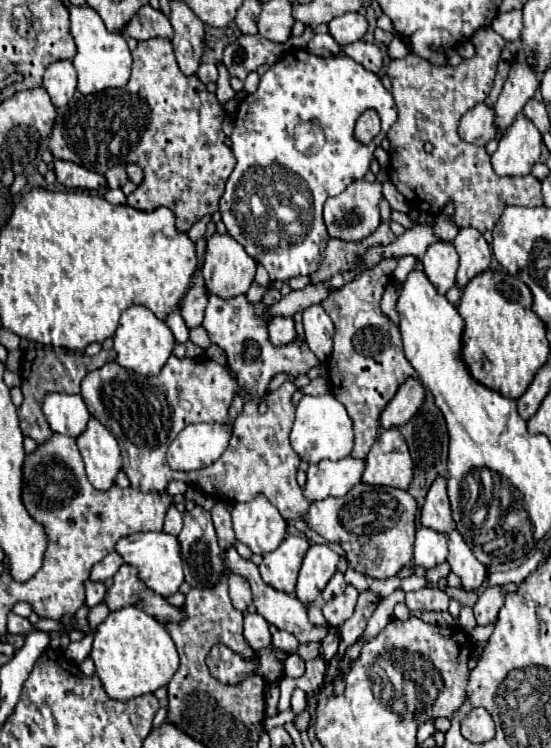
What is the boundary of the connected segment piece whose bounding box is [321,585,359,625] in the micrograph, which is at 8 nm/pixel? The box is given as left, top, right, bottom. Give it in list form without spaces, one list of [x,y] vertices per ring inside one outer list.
[[[347,585],[347,591],[339,597],[333,597],[329,603],[321,603],[321,611],[329,625],[341,625],[347,621],[349,615],[353,615],[355,603],[357,603],[359,591],[353,585]]]

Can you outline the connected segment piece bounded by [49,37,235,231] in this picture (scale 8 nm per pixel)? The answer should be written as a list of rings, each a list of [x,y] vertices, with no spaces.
[[[147,39],[139,41],[133,51],[131,77],[125,87],[105,89],[93,95],[77,95],[71,101],[69,113],[53,129],[49,149],[55,159],[73,161],[89,171],[105,173],[115,165],[137,163],[143,169],[143,183],[127,195],[127,203],[141,211],[153,211],[161,205],[175,211],[177,229],[189,231],[195,221],[205,215],[211,215],[219,209],[221,191],[225,189],[225,179],[229,179],[235,159],[233,151],[225,145],[225,133],[221,131],[225,111],[217,97],[207,91],[205,83],[197,75],[183,75],[177,67],[173,47],[169,39]]]

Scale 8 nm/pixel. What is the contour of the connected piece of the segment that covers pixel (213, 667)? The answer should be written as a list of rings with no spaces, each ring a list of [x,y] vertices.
[[[215,645],[207,655],[207,667],[209,673],[221,683],[237,685],[259,671],[259,657],[255,655],[253,659],[243,659],[227,645]]]

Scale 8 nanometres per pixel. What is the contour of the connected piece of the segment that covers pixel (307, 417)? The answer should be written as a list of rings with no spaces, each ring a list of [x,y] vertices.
[[[331,393],[325,395],[305,395],[297,405],[295,423],[289,435],[293,451],[307,463],[319,463],[321,459],[343,459],[353,449],[353,423],[343,407]]]

